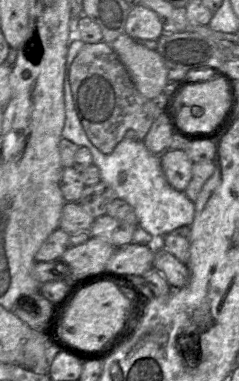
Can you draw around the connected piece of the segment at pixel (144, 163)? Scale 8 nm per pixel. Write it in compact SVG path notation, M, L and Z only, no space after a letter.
M74 36L68 46L64 72L65 123L62 138L79 147L87 147L91 152L93 164L100 171L101 181L108 183L113 188L117 198L125 200L134 208L139 226L133 233L132 243L155 246L156 241L173 230L192 224L195 203L186 196L184 191L176 190L168 183L161 167L160 156L151 153L143 140L123 138L111 153L105 154L88 139L74 108L69 80L71 64L84 45L83 40Z

